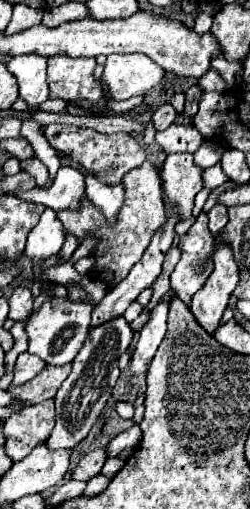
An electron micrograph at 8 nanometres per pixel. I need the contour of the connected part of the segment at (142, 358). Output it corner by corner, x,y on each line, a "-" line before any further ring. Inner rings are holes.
166,292
166,296
160,300
160,304
152,310
150,322
140,330
138,336
138,344
134,348
132,354
132,362
130,362
130,376
138,376
144,374
148,370
150,360
154,358
164,334
166,334
166,316
168,316
168,302
174,296
174,292

